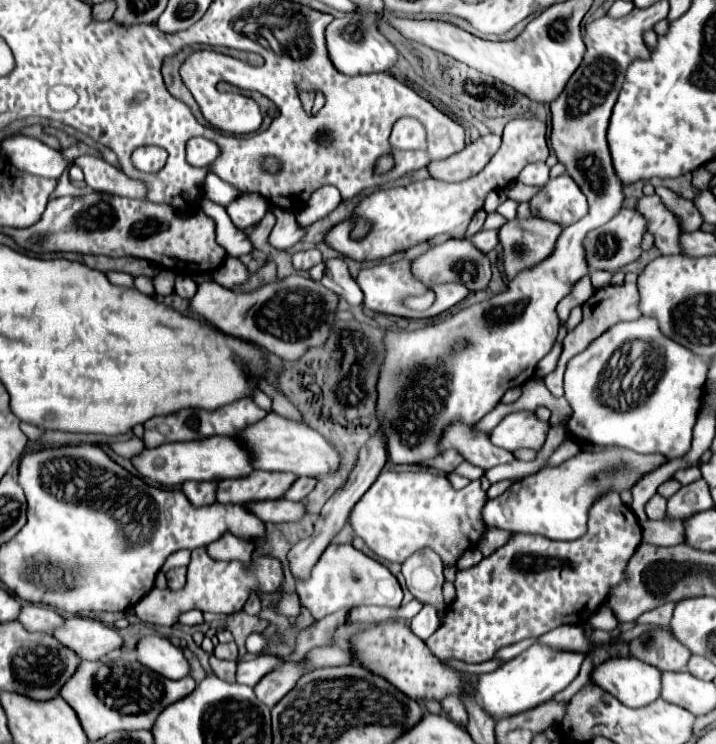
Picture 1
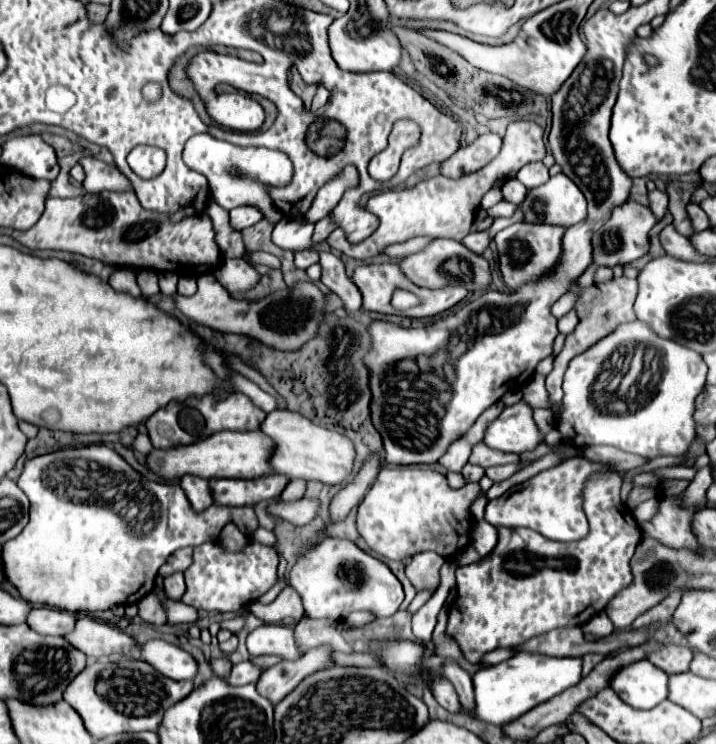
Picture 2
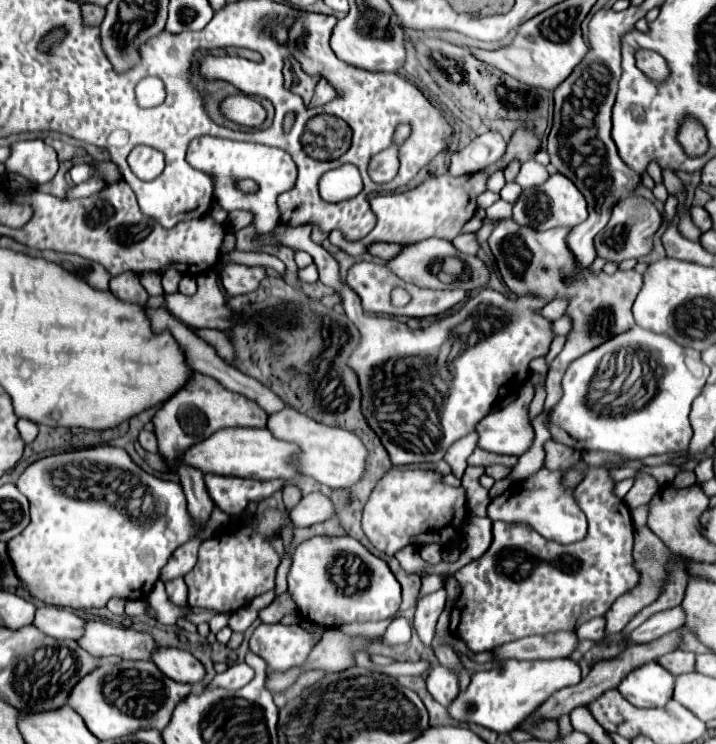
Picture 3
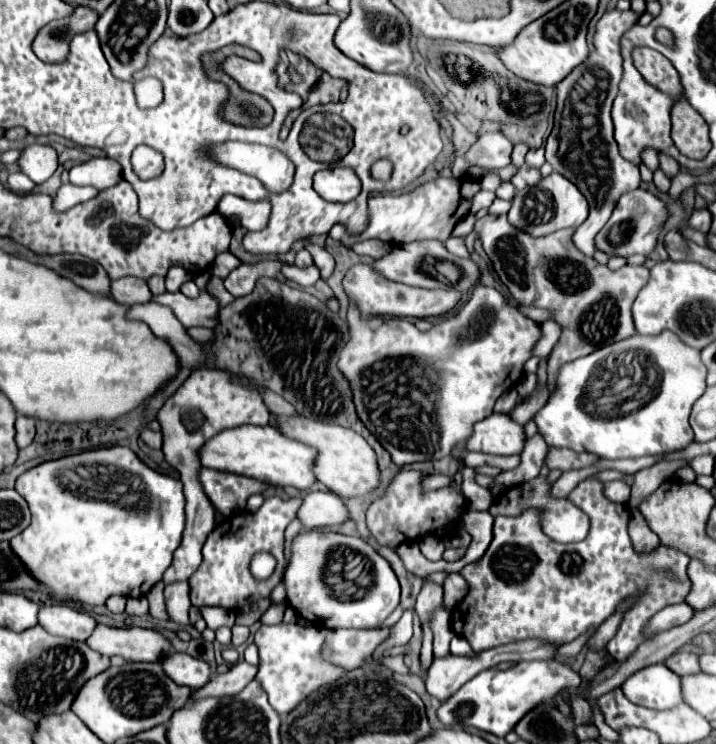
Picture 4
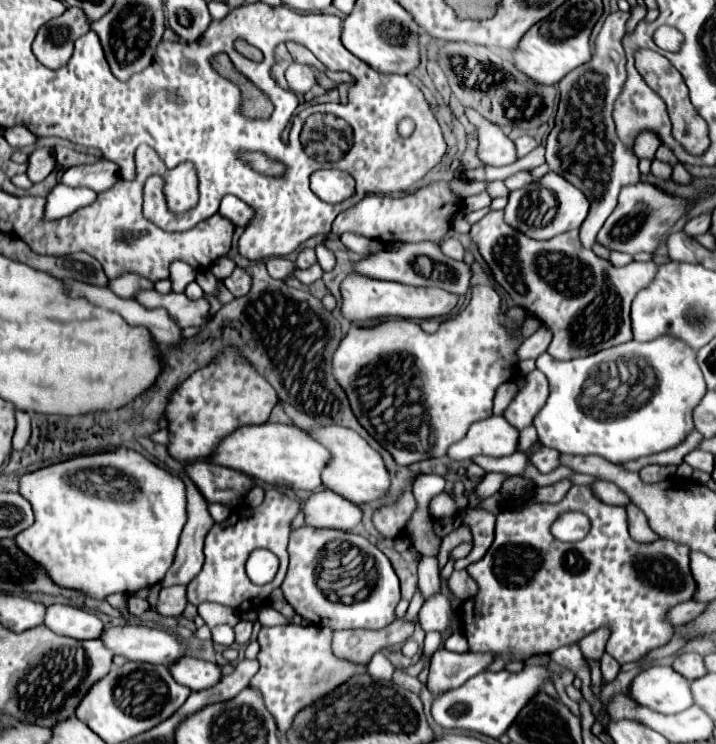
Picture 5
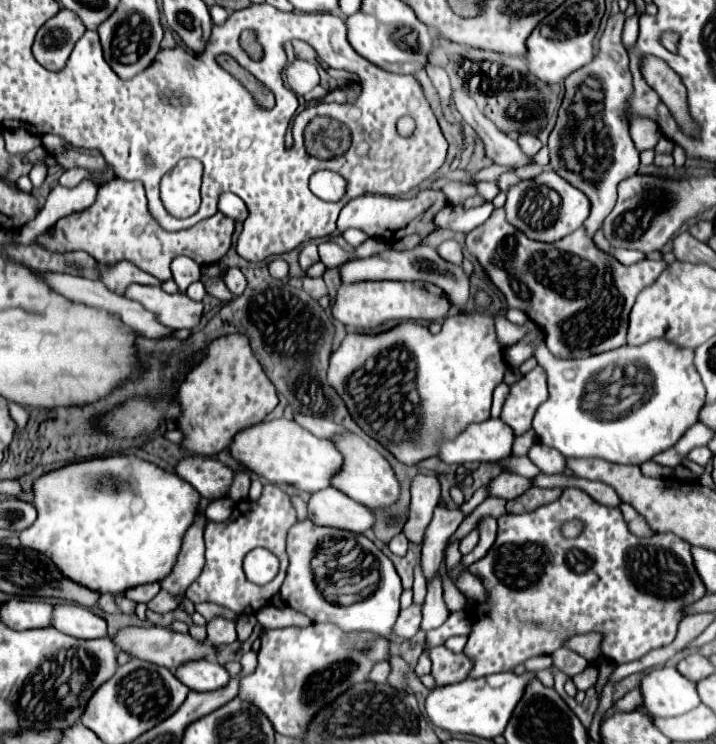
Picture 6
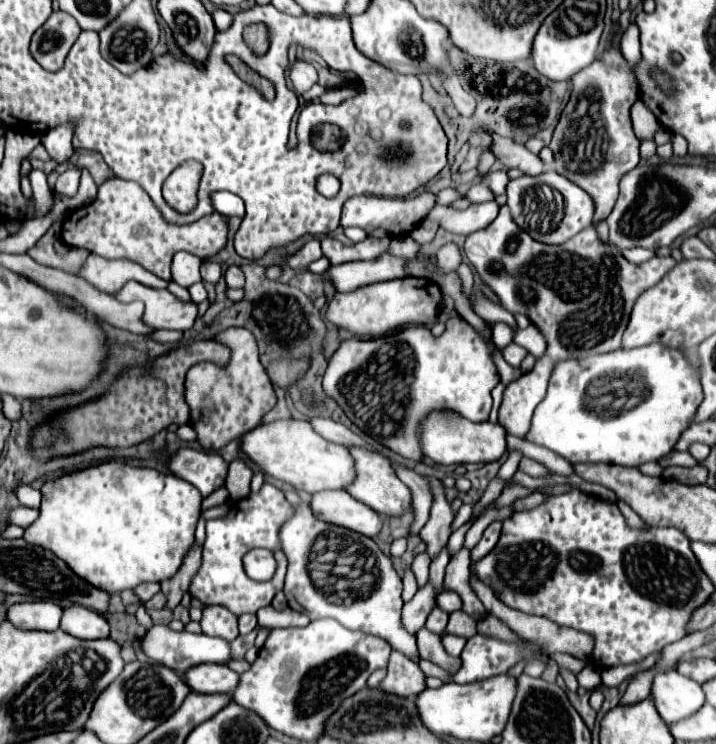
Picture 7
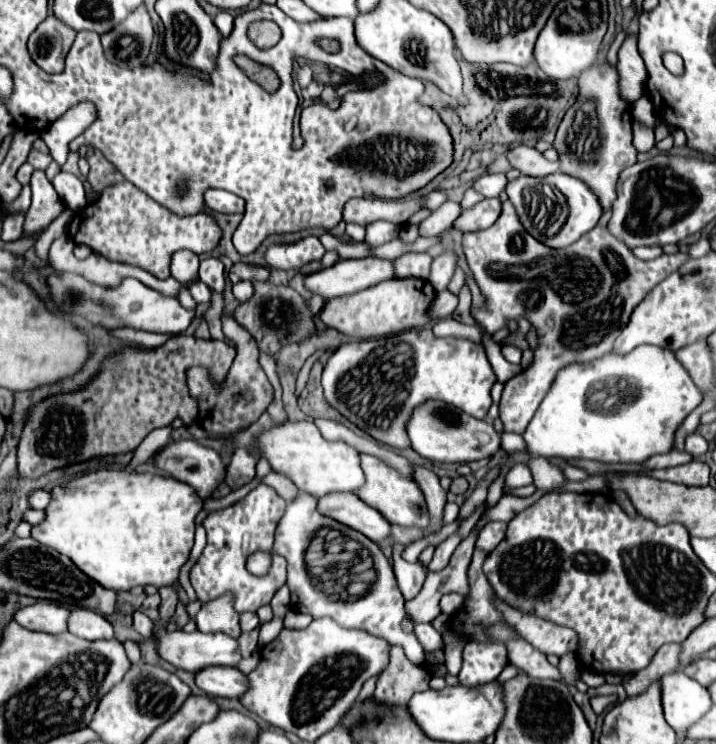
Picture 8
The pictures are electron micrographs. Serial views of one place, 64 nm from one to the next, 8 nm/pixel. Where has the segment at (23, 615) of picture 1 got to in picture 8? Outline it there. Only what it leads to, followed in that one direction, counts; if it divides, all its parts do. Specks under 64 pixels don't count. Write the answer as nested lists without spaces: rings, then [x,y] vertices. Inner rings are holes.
[[[76,608],[72,610],[72,618],[68,618],[68,630],[74,636],[86,640],[108,640],[114,638],[112,624],[98,612]]]

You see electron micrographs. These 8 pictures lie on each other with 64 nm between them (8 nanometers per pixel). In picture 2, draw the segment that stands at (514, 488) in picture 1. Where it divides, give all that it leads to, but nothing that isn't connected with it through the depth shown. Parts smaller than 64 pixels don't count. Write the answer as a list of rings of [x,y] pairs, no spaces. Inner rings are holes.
[[[582,456],[568,458],[568,464],[558,464],[550,470],[542,470],[540,474],[532,476],[530,480],[510,488],[506,494],[502,494],[496,500],[490,500],[486,506],[486,520],[492,526],[508,526],[508,528],[530,528],[534,532],[540,532],[542,536],[558,542],[576,542],[588,534],[586,516],[582,510],[580,492],[584,486],[584,480],[592,472],[606,472],[608,468],[588,462]]]

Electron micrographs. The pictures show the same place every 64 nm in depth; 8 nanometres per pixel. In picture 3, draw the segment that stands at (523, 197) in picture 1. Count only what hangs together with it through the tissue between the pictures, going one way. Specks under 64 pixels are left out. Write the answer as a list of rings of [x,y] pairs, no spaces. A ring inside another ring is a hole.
[[[506,182],[506,186],[500,190],[500,198],[502,200],[506,200],[506,202],[510,202],[510,204],[514,204],[516,202],[516,198],[520,196],[520,186],[516,186],[514,182]]]

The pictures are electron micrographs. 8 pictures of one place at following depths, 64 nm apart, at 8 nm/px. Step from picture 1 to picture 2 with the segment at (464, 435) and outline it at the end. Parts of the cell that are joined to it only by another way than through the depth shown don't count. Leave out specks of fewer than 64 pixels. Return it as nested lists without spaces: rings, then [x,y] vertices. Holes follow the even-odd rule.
[[[484,442],[476,444],[470,454],[470,464],[478,464],[482,468],[488,466],[498,466],[498,464],[518,464],[520,456],[518,454],[506,454],[506,452],[496,452],[488,448]]]

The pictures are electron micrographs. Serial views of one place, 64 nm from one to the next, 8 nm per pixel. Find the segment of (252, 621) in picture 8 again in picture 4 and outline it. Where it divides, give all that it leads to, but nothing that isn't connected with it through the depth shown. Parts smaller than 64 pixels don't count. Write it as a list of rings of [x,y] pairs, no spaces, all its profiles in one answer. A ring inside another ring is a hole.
[[[234,626],[232,628],[232,646],[236,648],[236,646],[244,644],[248,640],[248,636],[250,636],[250,628],[248,626]]]

